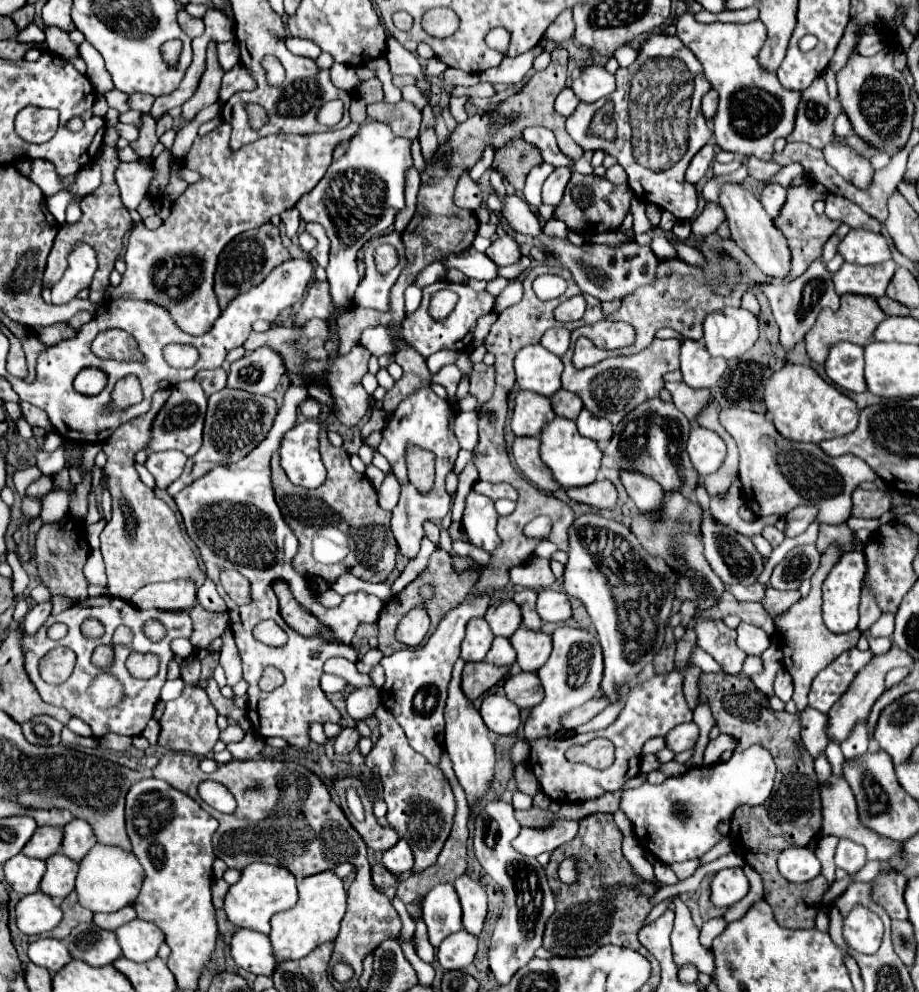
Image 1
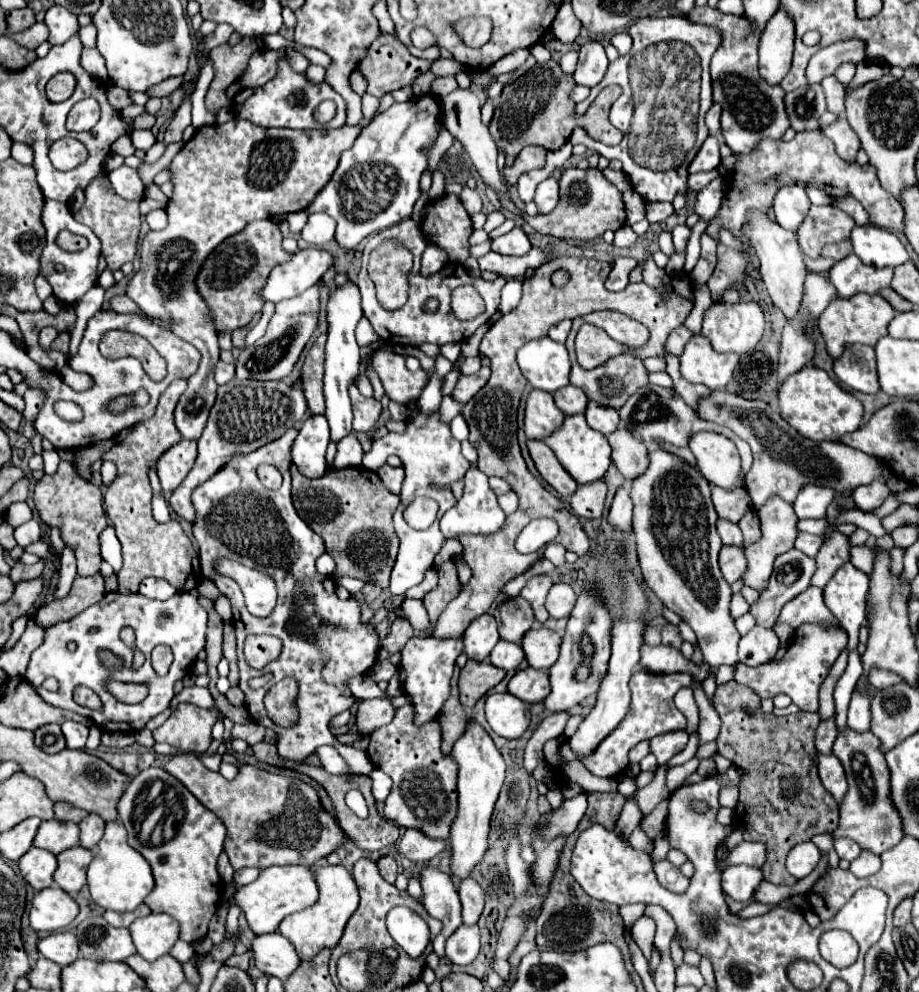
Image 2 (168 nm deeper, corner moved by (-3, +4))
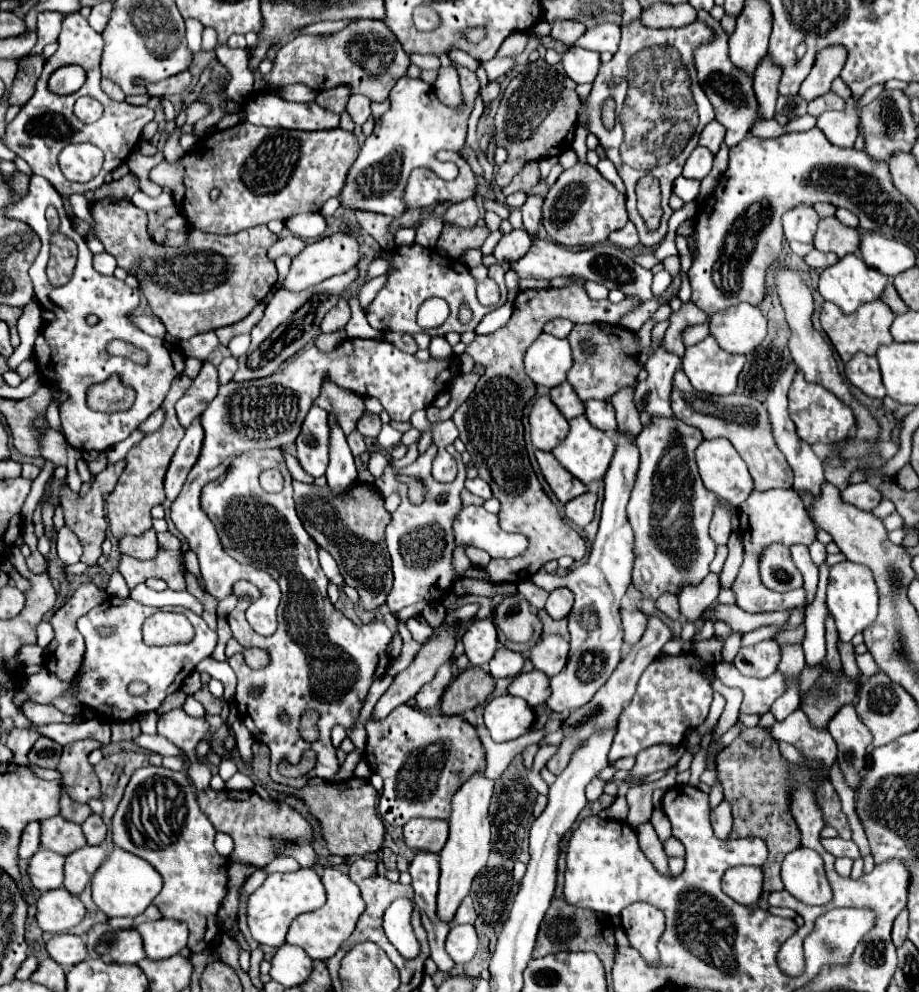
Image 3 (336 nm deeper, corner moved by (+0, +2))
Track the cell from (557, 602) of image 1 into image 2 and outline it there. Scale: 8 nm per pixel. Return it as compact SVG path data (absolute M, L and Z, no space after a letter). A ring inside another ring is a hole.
M557 583L551 587L549 595L547 595L547 603L545 603L547 611L551 617L561 619L561 617L569 617L573 607L575 607L575 591L567 585L567 583Z

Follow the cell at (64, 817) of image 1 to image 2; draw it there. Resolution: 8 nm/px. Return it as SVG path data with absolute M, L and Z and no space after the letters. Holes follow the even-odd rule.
M63 801L55 803L55 819L57 821L73 821L73 823L79 823L87 815L89 813L85 813L83 809L77 809L77 807L69 805L69 803L63 803Z

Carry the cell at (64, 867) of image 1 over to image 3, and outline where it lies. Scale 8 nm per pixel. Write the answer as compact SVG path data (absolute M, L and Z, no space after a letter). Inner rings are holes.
M82 847L66 857L64 865L64 889L80 895L84 887L90 883L92 873L102 865L106 859L106 849L104 847Z

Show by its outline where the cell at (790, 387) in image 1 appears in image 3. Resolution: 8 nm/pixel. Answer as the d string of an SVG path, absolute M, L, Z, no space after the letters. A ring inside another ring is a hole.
M800 371L796 373L792 387L788 391L788 413L796 425L798 437L810 445L840 443L850 435L850 429L856 425L856 415L844 401L840 401L832 391L824 389L822 385L808 383Z

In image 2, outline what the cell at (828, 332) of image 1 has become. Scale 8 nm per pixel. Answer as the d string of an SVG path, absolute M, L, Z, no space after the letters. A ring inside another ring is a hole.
M857 293L849 299L841 299L841 297L833 299L819 317L819 329L821 329L821 335L825 339L829 355L833 359L839 359L847 345L863 343L863 345L873 347L877 343L877 339L887 335L887 325L895 315L897 315L897 311L881 295Z

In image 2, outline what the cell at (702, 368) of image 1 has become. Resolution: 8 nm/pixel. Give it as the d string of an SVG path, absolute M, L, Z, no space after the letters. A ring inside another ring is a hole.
M703 335L693 337L681 355L681 375L709 389L725 389L739 363L737 353L717 353Z

